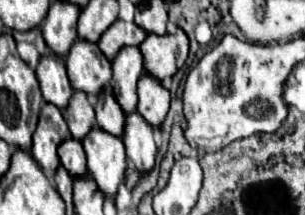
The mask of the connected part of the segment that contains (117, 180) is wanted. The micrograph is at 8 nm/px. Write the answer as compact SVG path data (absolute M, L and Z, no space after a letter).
M93 126L83 138L83 148L87 154L87 170L99 184L99 190L105 198L115 198L127 166L123 140L99 126Z

